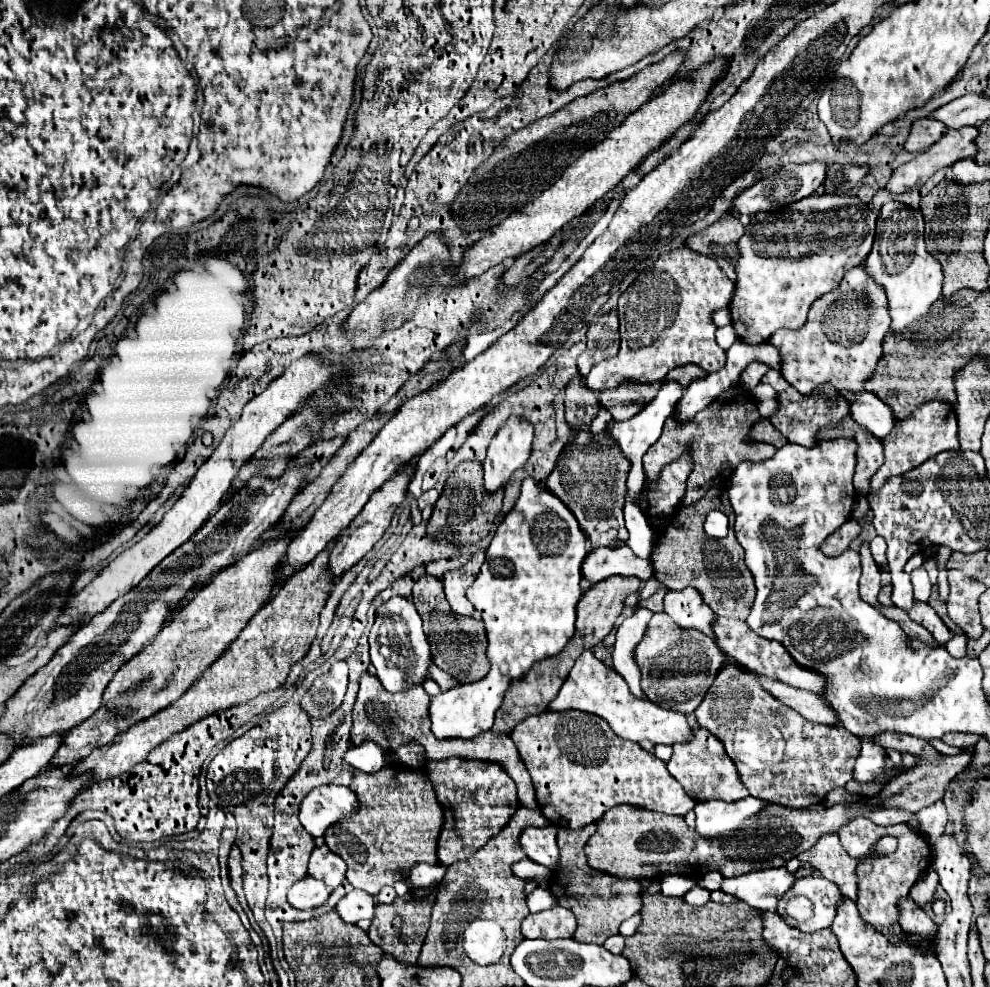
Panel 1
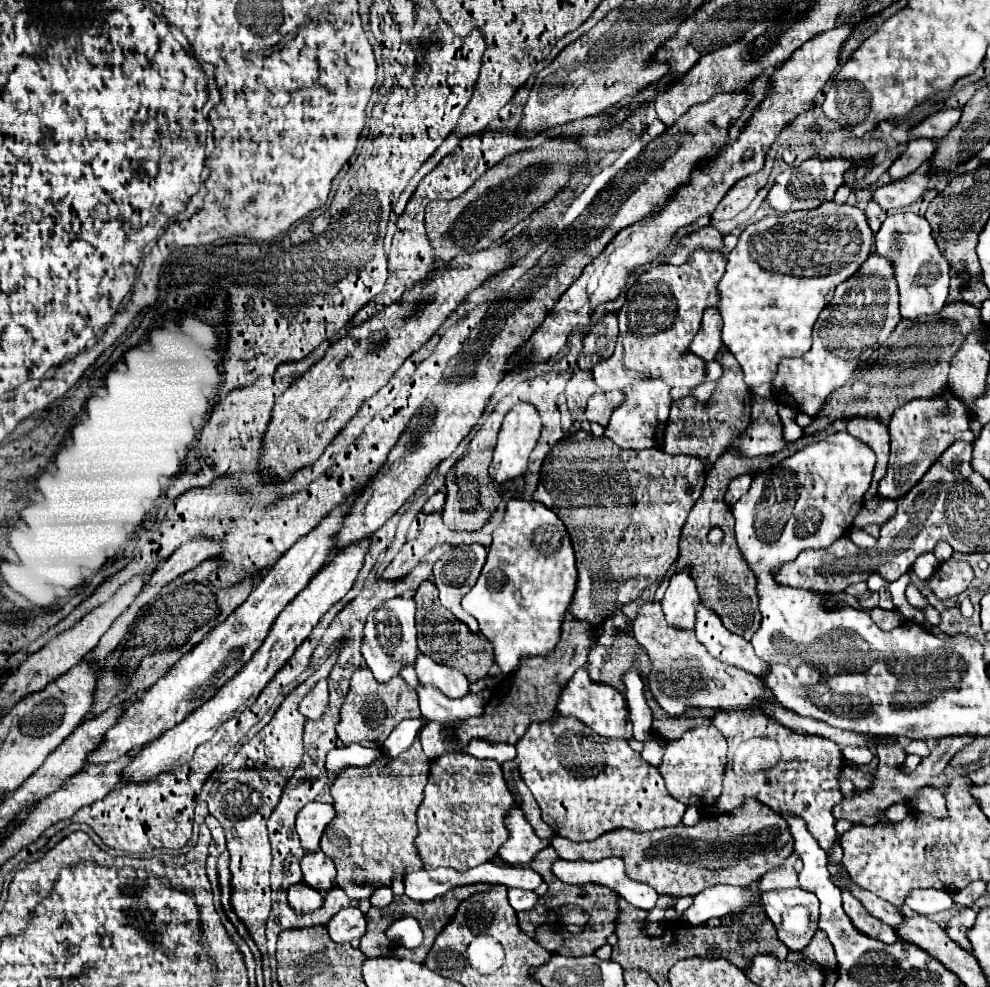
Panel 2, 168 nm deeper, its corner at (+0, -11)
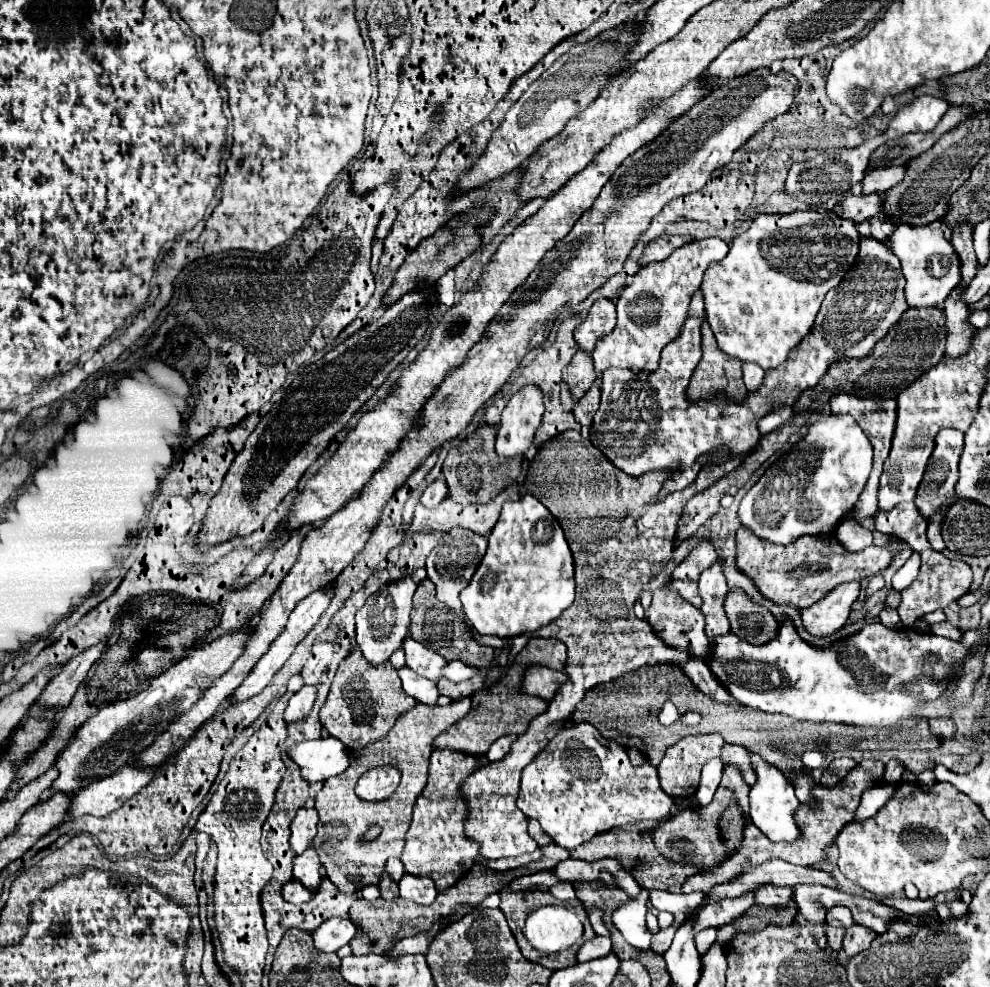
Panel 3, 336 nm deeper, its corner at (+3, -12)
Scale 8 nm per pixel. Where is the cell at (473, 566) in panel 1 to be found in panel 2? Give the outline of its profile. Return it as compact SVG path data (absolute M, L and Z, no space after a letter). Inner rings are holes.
M471 544L471 546L453 548L451 552L443 554L443 556L437 560L437 564L433 566L433 578L435 578L435 586L437 586L437 590L439 590L439 600L441 600L441 604L443 604L447 610L451 610L457 620L461 620L463 624L467 624L473 634L479 634L479 624L477 624L477 620L475 620L471 614L467 614L467 612L461 608L461 598L463 598L463 596L473 588L473 584L477 582L479 572L481 572L481 568L483 568L483 564L485 564L485 558L487 558L487 550L485 550L483 546L479 546L479 544Z

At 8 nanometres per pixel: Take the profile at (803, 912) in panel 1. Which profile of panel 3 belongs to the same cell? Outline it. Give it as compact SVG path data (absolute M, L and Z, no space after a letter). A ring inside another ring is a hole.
M764 885L764 887L756 887L752 893L754 893L754 901L764 907L784 907L792 899L792 889L788 887Z

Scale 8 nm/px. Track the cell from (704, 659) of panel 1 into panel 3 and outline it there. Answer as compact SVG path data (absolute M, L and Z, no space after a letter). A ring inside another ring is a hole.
M668 581L654 591L652 607L648 609L646 619L654 627L654 631L658 633L658 637L662 641L666 641L666 645L672 645L674 649L680 649L680 651L688 651L688 653L698 655L702 659L708 657L708 653L710 653L710 641L708 641L706 633L704 633L704 615L692 603L684 601L678 593L672 593L668 589Z

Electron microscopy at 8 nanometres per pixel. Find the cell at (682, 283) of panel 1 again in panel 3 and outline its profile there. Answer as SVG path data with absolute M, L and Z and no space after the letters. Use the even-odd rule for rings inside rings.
M702 239L690 241L676 249L670 257L658 263L640 267L632 283L618 297L618 323L612 333L600 337L592 357L596 373L608 367L622 367L632 371L656 371L660 361L660 351L664 345L674 341L684 325L690 297L700 287L704 271L710 263L718 263L728 255L728 245L722 239Z

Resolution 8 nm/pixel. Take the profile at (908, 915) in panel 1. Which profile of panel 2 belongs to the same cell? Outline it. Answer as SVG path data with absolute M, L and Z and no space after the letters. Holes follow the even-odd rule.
M851 884L851 892L853 892L855 898L861 900L861 904L867 908L867 912L869 912L871 916L879 918L881 922L885 922L885 924L889 924L889 926L899 926L899 924L903 922L903 914L901 914L899 908L895 908L893 904L881 900L879 896L875 896L875 894L871 894L871 892L855 886L855 884Z

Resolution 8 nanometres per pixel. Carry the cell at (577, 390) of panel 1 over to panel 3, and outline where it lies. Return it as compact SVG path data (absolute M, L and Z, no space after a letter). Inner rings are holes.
M578 349L570 365L564 369L564 383L570 387L574 399L580 399L592 387L594 379L596 371L592 369L592 355Z

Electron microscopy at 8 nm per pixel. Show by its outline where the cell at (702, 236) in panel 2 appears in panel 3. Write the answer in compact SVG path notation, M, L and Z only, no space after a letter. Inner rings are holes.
M664 235L664 237L658 237L654 241L650 241L642 253L642 257L638 259L640 265L648 265L648 263L654 263L654 261L664 261L674 249L678 249L680 245L692 241L690 237L684 237L684 235Z

